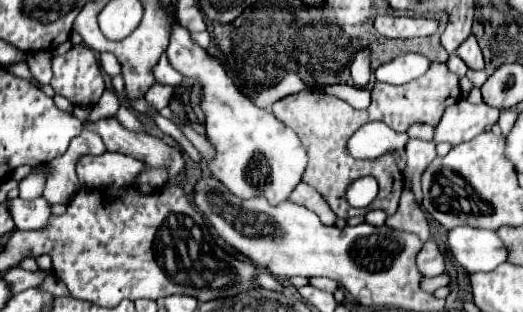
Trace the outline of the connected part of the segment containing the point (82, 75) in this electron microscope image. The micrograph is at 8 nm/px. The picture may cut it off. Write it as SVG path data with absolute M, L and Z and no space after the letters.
M73 46L67 54L63 56L55 56L53 58L53 80L51 86L57 94L65 96L67 100L71 100L71 104L75 106L95 106L105 90L105 80L101 78L101 68L99 62L93 54L91 48L87 46Z

